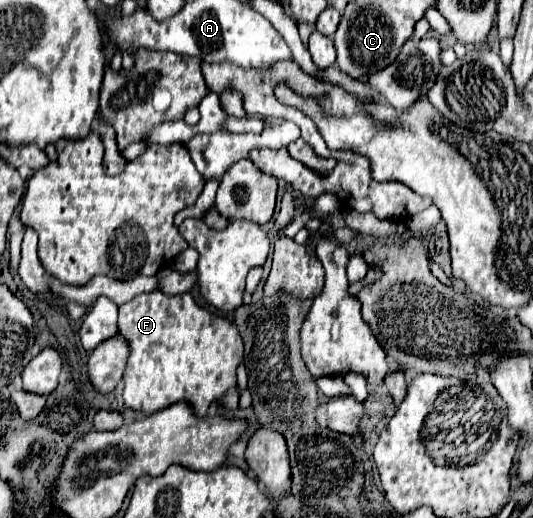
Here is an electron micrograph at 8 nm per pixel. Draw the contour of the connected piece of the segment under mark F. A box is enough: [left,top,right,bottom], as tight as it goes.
[118,291,244,417]

